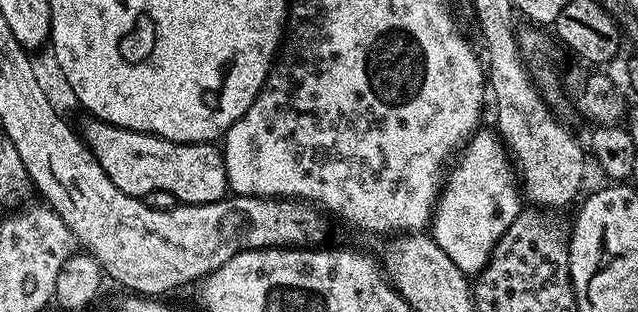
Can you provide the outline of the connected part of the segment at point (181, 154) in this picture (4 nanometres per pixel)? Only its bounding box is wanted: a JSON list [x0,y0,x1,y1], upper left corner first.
[79,119,229,205]

